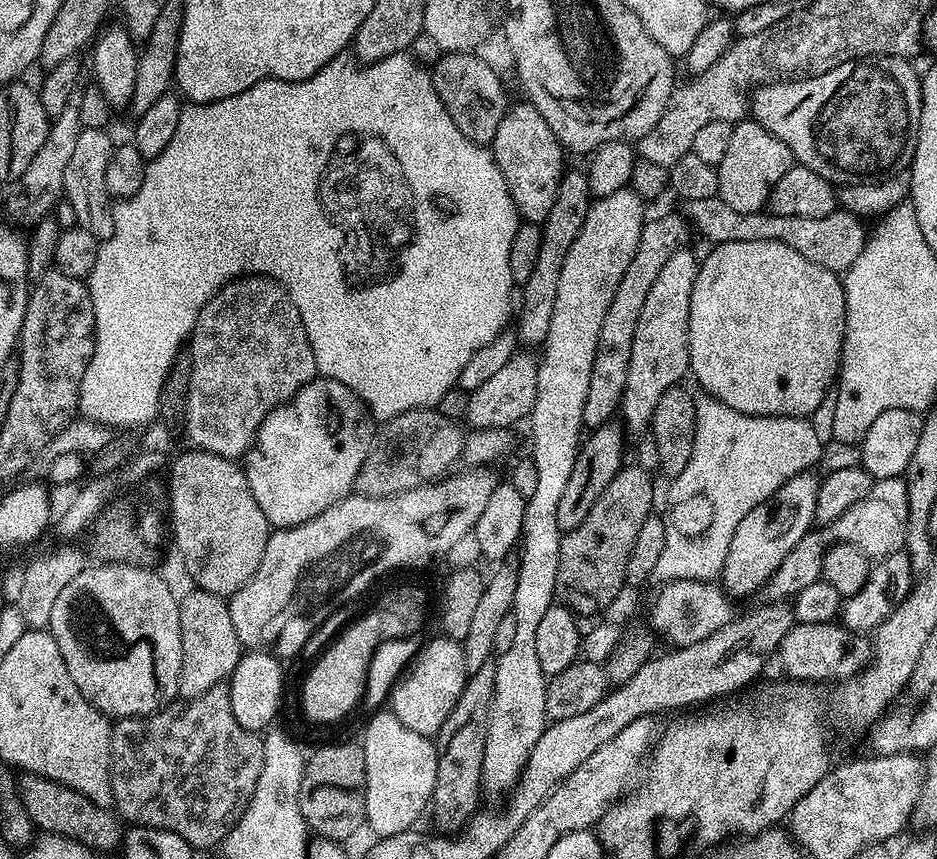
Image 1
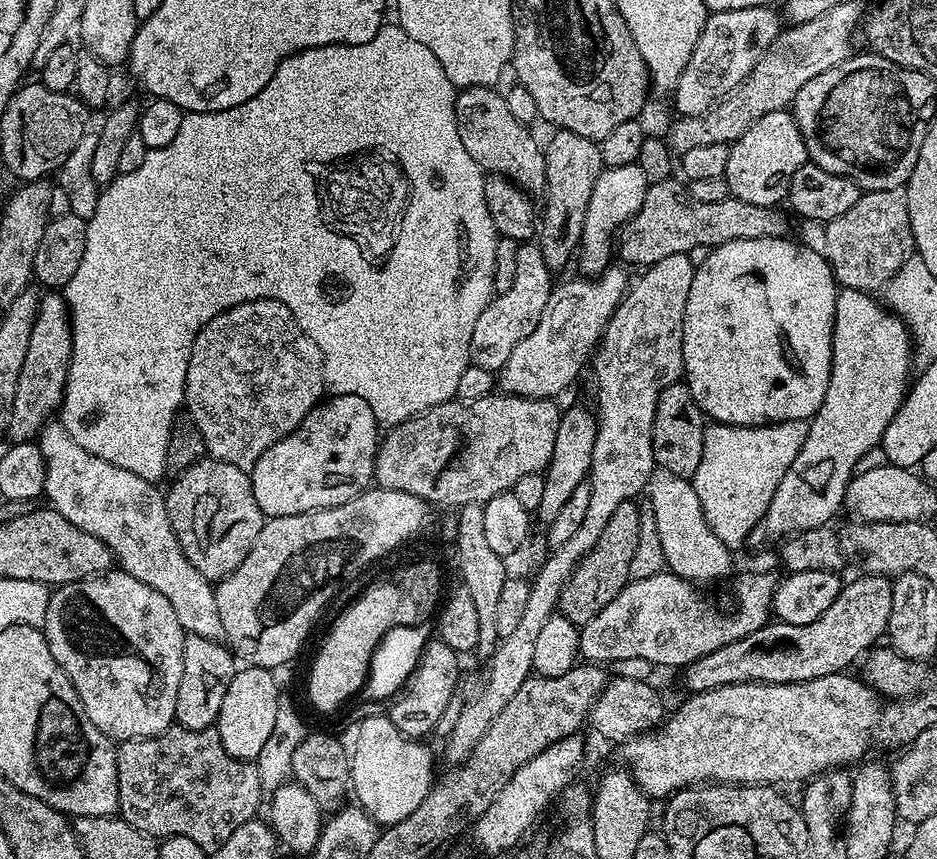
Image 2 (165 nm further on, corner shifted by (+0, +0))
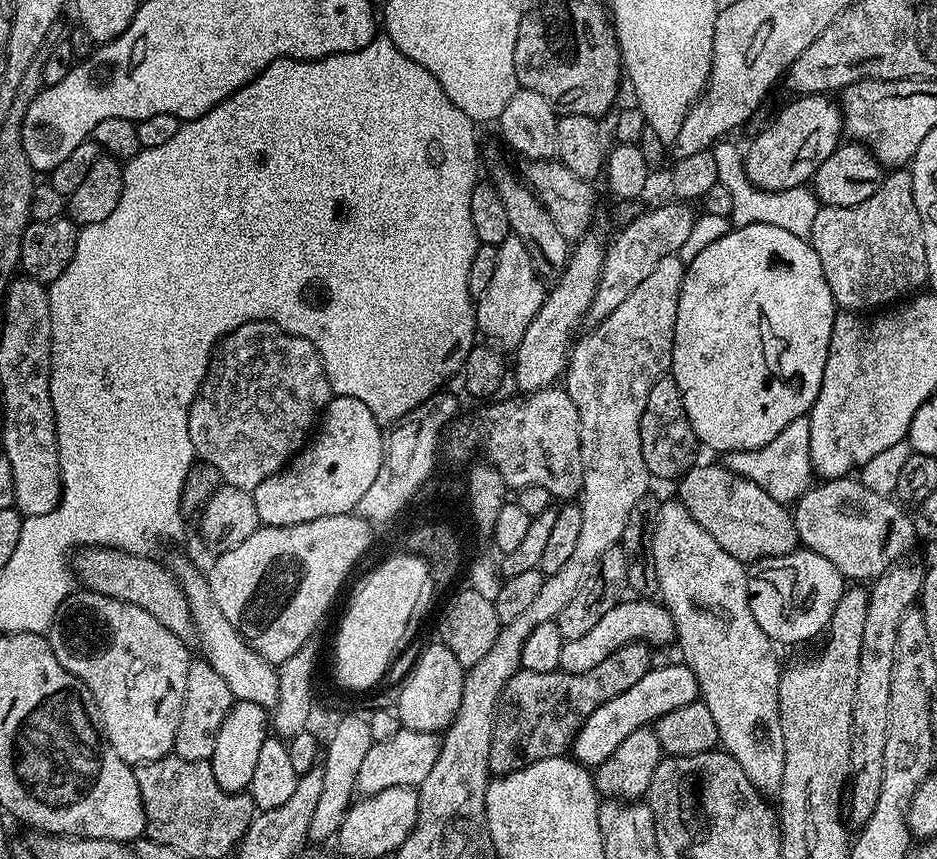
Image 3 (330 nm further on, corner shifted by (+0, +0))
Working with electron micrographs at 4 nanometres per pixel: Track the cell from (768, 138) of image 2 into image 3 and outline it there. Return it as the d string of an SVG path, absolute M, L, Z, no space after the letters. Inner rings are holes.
M797 95L792 99L796 100L790 101L762 129L744 152L744 169L750 182L767 192L807 185L842 140L842 113L827 95Z

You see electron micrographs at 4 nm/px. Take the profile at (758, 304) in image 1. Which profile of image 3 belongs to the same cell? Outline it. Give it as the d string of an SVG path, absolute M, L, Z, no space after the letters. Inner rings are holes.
M736 226L725 236L708 244L696 257L687 261L684 270L682 290L678 294L678 318L674 326L674 346L672 347L672 367L670 375L678 382L678 390L682 394L682 406L686 406L686 418L690 418L690 426L694 426L694 434L701 445L713 448L716 452L727 454L738 450L758 450L766 446L766 442L774 442L790 422L799 416L807 416L812 411L812 404L818 398L818 390L822 386L822 374L826 370L826 358L830 346L830 334L834 326L834 318L838 311L836 300L832 296L830 286L826 282L826 274L822 274L822 262L818 262L818 254L810 250L807 239L798 234L790 234L790 230L782 230L782 226Z

